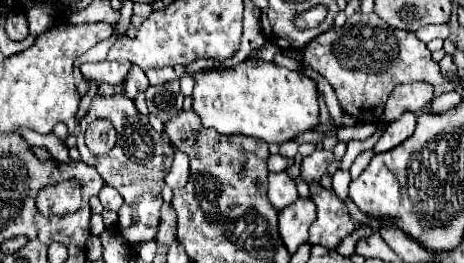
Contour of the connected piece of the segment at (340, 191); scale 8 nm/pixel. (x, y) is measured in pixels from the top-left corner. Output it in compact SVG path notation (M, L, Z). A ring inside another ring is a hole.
M337 170L337 172L333 174L333 190L335 190L335 194L337 194L339 198L343 198L343 200L347 198L349 182L351 182L349 172L345 172L345 170Z

